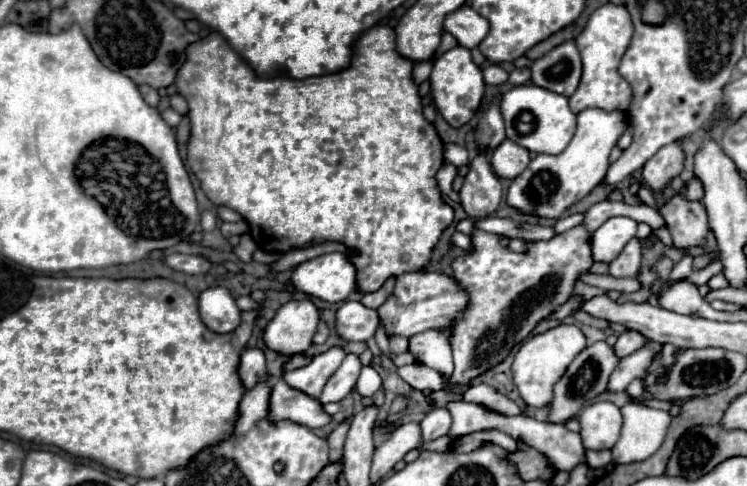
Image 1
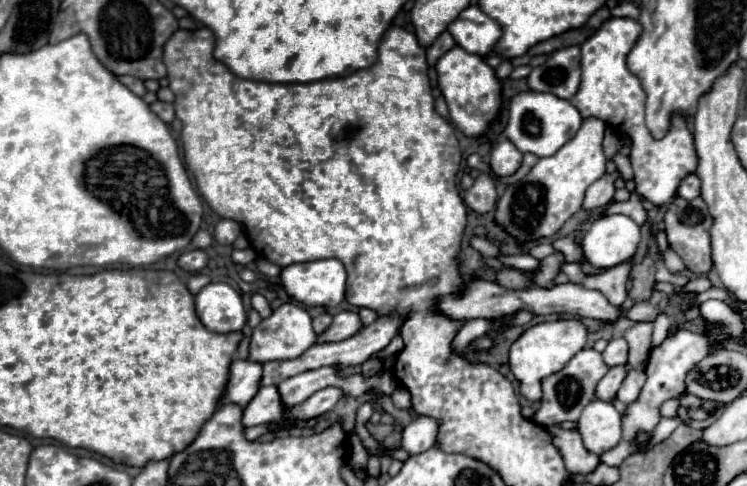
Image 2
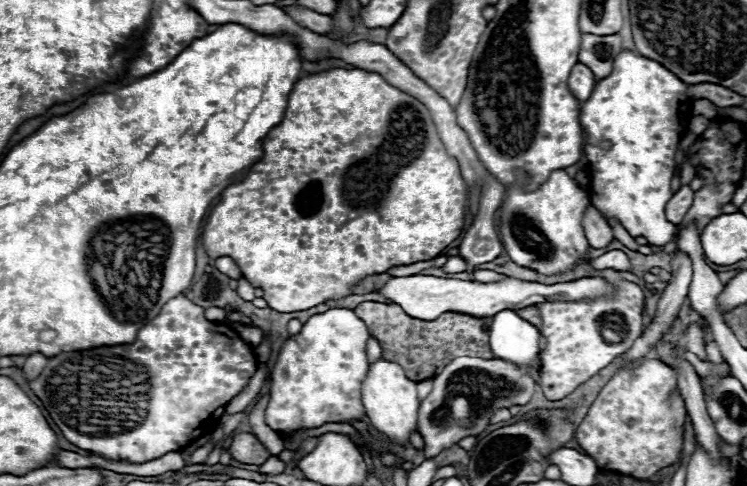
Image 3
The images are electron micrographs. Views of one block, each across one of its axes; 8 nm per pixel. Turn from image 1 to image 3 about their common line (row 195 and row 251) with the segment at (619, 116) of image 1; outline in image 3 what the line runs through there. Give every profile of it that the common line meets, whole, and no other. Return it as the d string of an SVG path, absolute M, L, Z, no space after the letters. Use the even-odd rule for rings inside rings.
M552 172L548 180L534 192L524 192L524 176L516 186L506 188L506 198L500 208L500 230L508 256L524 268L538 274L552 276L576 270L588 260L588 248L582 218L586 206L590 206L588 192L580 190L578 184L566 172Z

